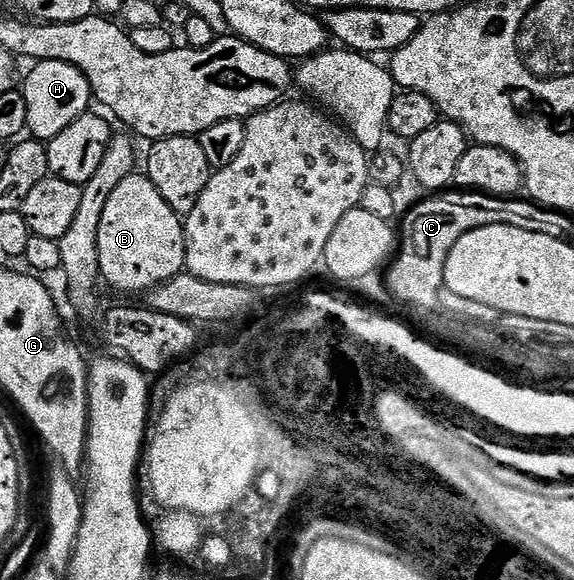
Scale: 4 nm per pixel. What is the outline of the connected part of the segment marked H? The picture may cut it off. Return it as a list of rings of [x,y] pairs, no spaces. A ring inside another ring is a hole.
[[[44,61],[35,62],[34,67],[26,75],[26,80],[21,80],[20,90],[28,105],[28,121],[26,122],[29,134],[39,141],[49,141],[54,139],[72,121],[76,121],[81,115],[87,114],[91,110],[92,96],[90,93],[90,83],[72,65],[64,61]]]

